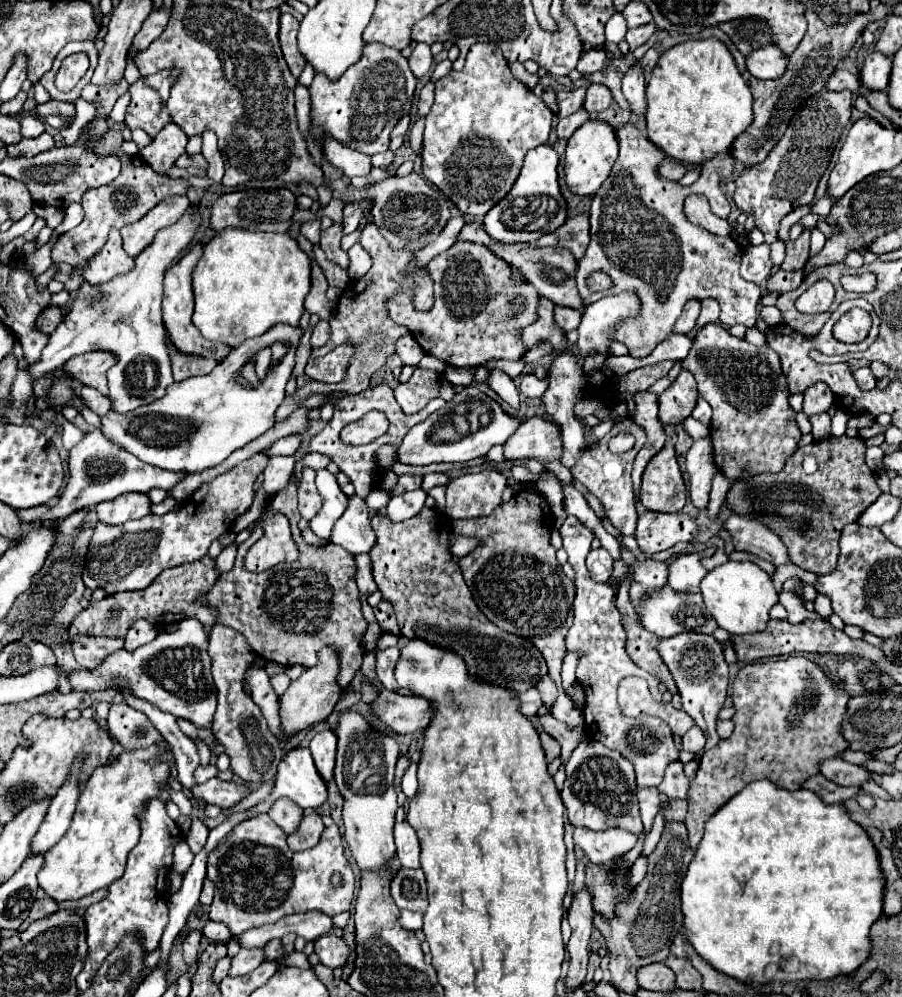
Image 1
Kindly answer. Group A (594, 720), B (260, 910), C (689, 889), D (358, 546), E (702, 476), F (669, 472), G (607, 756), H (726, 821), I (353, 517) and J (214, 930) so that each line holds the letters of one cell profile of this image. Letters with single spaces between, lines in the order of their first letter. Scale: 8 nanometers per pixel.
A
B
C H
D I
E
F
G
J

